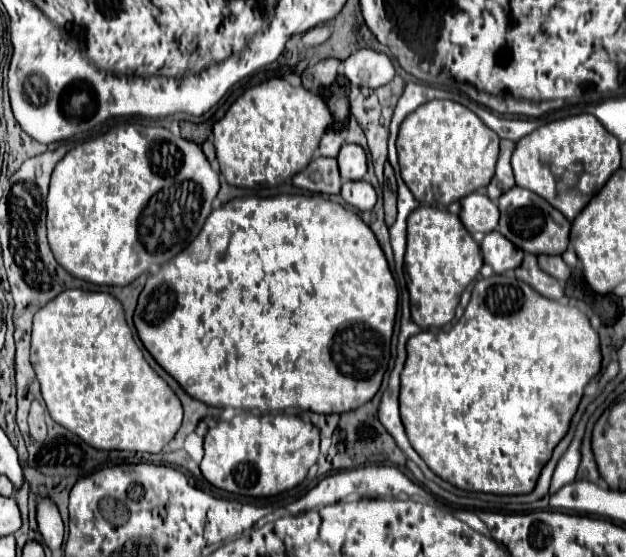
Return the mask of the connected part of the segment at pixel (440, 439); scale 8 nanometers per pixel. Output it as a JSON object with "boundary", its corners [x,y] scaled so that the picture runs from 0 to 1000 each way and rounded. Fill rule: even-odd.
{"boundary":[[[818,490],[786,494],[783,501],[764,501],[754,522],[754,537],[738,566],[738,573],[712,598],[684,598],[674,594],[652,609],[649,619],[652,645],[642,666],[642,698],[639,698],[639,745],[649,770],[649,781],[665,806],[665,813],[681,828],[681,835],[709,864],[741,878],[741,882],[767,882],[767,885],[789,885],[789,889],[831,889],[847,885],[856,874],[866,838],[879,828],[885,803],[898,792],[907,777],[911,756],[927,727],[933,709],[933,695],[952,677],[962,662],[962,634],[958,634],[958,609],[955,598],[946,591],[942,573],[923,555],[911,548],[898,548],[891,540],[879,540],[859,530],[847,512],[827,504]]]}

